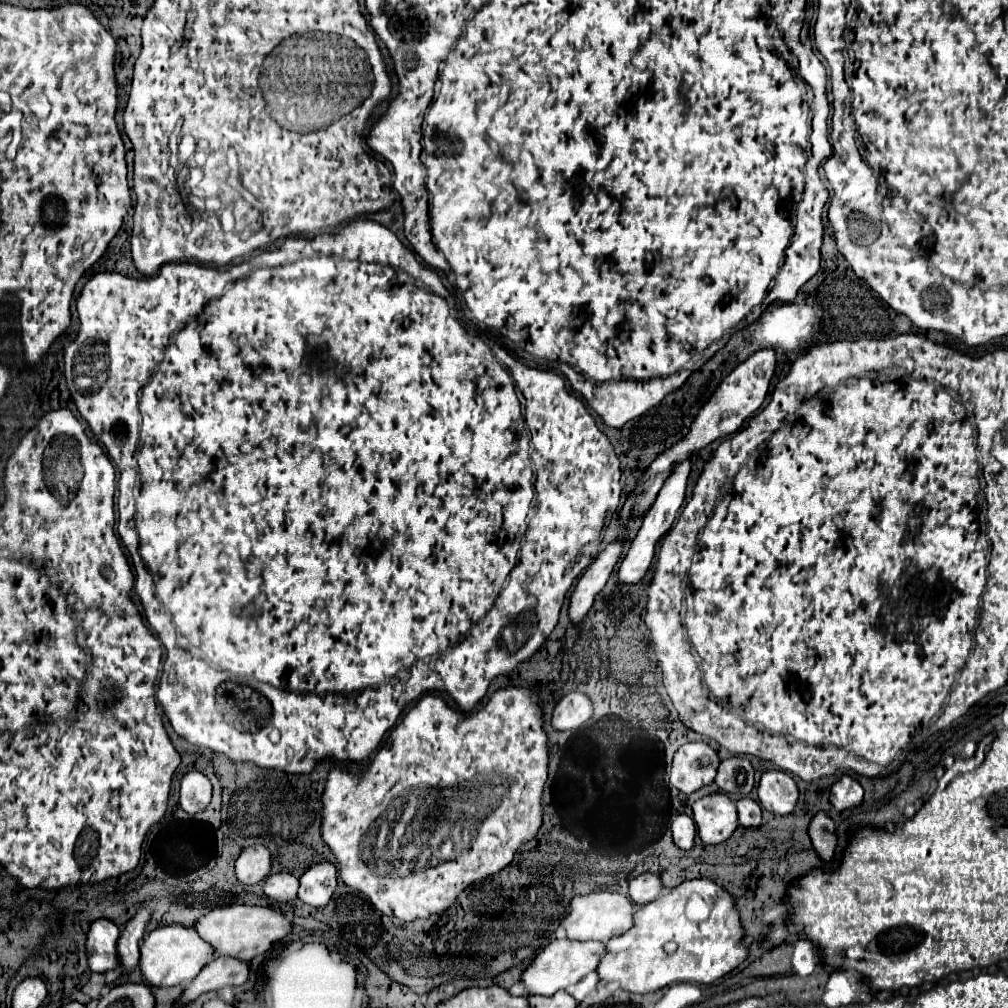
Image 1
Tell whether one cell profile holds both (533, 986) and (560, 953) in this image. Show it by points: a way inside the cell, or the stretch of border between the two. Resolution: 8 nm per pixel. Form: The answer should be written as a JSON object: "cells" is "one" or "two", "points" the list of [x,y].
{"cells":"one","points":[[553,973]]}

